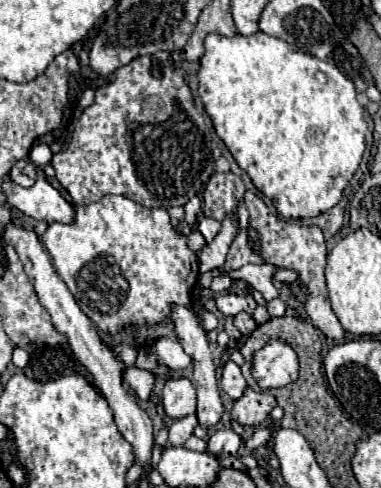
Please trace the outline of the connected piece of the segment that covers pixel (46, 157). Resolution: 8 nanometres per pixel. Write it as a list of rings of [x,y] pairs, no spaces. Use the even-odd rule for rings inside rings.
[[[40,143],[40,145],[34,145],[34,149],[30,151],[28,159],[30,159],[32,163],[36,163],[38,167],[44,167],[44,165],[50,163],[50,159],[52,159],[52,151],[50,151],[48,145]]]

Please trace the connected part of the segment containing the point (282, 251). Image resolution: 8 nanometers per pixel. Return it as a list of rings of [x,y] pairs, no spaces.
[[[250,191],[244,195],[244,203],[246,203],[248,211],[250,211],[250,225],[254,229],[258,229],[260,235],[262,235],[260,255],[264,257],[264,261],[272,263],[276,267],[298,271],[300,273],[300,281],[308,289],[306,315],[310,317],[312,325],[316,329],[320,329],[328,339],[342,339],[344,337],[344,329],[342,329],[338,317],[334,315],[334,311],[330,307],[330,299],[328,299],[328,291],[326,291],[326,279],[324,279],[326,241],[324,241],[322,231],[318,227],[306,227],[306,225],[284,221],[282,217],[270,213],[268,207],[264,205],[264,201],[260,197],[256,197],[254,193],[250,193]]]

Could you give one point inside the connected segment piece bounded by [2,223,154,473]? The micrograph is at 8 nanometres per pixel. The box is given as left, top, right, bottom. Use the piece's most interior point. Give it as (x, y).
(135, 426)

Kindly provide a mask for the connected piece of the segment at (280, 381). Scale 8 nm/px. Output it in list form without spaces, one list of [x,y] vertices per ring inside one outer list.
[[[272,339],[254,351],[252,377],[260,389],[286,387],[298,379],[298,355],[284,339]]]

